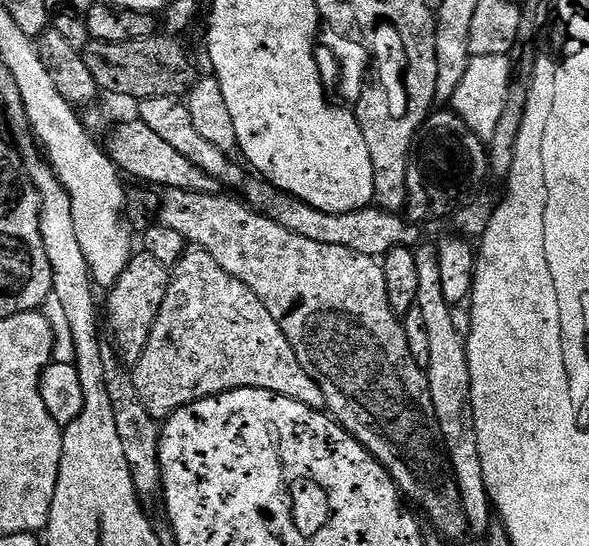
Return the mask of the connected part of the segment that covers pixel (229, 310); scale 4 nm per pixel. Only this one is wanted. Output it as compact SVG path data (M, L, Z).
M195 247L183 253L179 263L171 269L166 299L162 299L162 311L158 311L146 351L142 351L142 359L138 359L131 374L134 387L138 387L142 407L146 407L146 411L157 419L167 419L171 413L190 403L235 389L261 389L294 399L311 409L325 408L322 387L314 383L302 363L298 363L298 355L294 355L290 339L282 335L282 327L274 323L274 315L266 311L266 303L262 303L262 299L246 287L246 283L234 279L230 271L222 271L222 267L214 263L214 255Z

